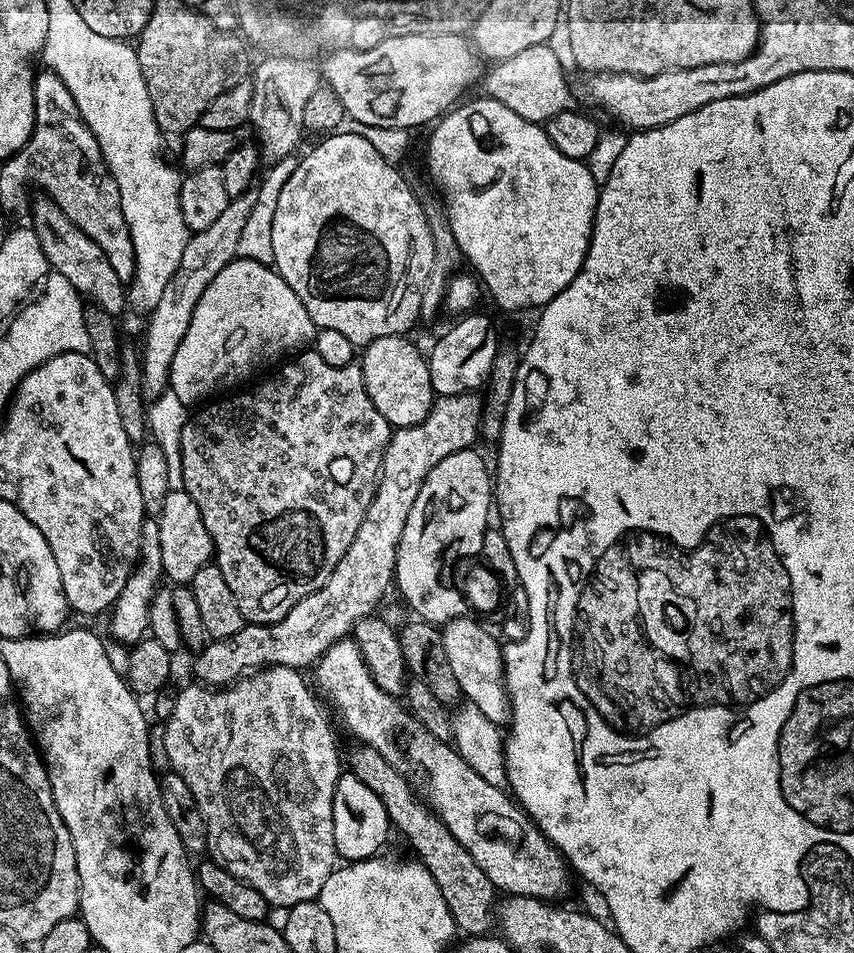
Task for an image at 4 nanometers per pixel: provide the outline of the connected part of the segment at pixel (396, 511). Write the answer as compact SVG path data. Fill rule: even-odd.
M463 392L453 396L436 396L432 401L430 414L422 422L409 428L395 429L390 442L384 451L382 466L380 467L380 480L376 483L376 493L370 502L370 510L366 510L366 518L362 526L358 526L358 534L354 534L354 542L350 542L350 550L342 554L342 562L334 566L334 574L314 594L306 594L302 602L298 602L276 624L249 624L245 623L238 634L230 638L212 640L199 649L196 660L195 679L209 688L223 688L235 684L242 676L249 675L250 670L273 668L281 664L287 668L304 670L304 667L315 665L321 654L338 641L345 639L355 628L363 616L373 615L377 611L380 599L387 594L388 588L393 587L396 575L396 559L398 558L398 542L402 542L402 530L406 530L406 518L410 518L410 509L418 498L418 490L422 490L422 482L450 454L463 448L472 448L475 440L480 436L480 423L482 422L483 399L476 392Z

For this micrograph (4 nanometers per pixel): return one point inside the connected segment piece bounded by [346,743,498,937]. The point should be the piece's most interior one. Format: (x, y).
(469, 895)

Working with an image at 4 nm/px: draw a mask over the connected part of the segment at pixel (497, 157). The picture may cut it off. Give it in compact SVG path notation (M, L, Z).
M489 98L479 99L472 101L469 99L445 112L439 120L435 121L431 129L433 130L432 137L428 140L428 172L432 175L433 182L431 183L438 189L444 206L448 210L450 230L454 234L457 246L460 247L460 256L468 259L469 266L473 268L469 269L478 277L483 291L487 295L489 292L493 302L508 312L520 312L523 308L539 310L555 296L562 294L562 290L566 290L566 286L570 286L570 282L574 282L574 278L582 270L582 262L588 253L588 243L592 241L592 223L596 217L598 185L596 179L590 174L587 163L574 158L566 158L566 154L562 154L562 150L558 150L558 146L550 142L550 138L541 125L520 118L502 102Z

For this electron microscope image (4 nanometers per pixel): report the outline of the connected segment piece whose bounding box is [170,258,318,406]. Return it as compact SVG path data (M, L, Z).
M243 258L234 259L220 271L214 282L210 282L210 286L206 286L206 294L202 294L190 318L186 338L182 338L182 346L178 346L172 359L170 389L183 406L199 405L228 390L223 388L246 379L255 368L260 368L263 364L275 365L307 349L315 341L317 331L310 314L306 314L306 306L302 306L298 294L294 294L294 290L286 286L275 267Z

